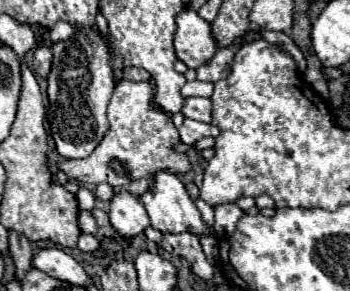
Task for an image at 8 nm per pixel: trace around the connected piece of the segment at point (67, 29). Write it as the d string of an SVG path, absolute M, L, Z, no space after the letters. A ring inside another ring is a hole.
M56 22L48 32L46 32L46 38L52 40L52 42L58 42L58 40L68 40L72 38L74 34L74 28L68 24L68 22Z

